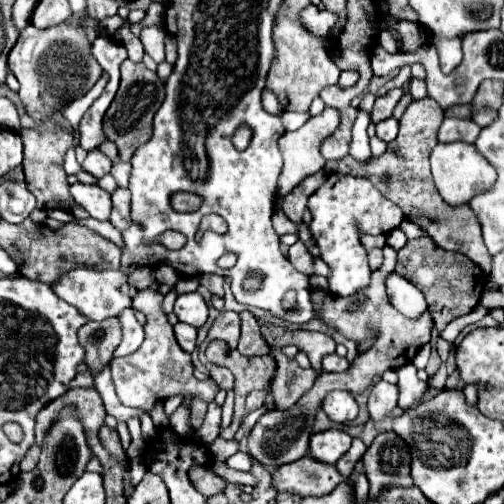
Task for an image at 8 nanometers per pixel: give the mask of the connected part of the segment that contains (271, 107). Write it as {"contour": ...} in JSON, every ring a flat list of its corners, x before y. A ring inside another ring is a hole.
{"contour":[[265,88,263,90,261,99,262,106,267,112,271,114,277,114,283,110,279,100,276,98,276,95,271,90]]}

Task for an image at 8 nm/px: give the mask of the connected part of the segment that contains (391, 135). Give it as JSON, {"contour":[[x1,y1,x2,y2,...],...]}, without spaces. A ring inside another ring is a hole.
{"contour":[[388,118,376,124,376,136,384,142,392,142,398,134,398,120,396,118]]}

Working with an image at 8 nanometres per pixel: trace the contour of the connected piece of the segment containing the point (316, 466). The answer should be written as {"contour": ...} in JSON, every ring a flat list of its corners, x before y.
{"contour":[[304,456,272,472,272,486,276,492,290,492,300,496,322,496,332,492,346,478,338,474,336,466,322,464]]}

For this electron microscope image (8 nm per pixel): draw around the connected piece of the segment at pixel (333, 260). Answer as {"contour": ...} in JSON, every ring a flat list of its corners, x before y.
{"contour":[[338,172,330,174,330,178,308,198,308,210,312,214,310,232,320,248,320,258,330,268,330,290,338,296,348,296,360,288,366,288,372,270,368,266,360,234,388,234,404,220,402,210,384,198,370,180,360,176,344,176]]}

